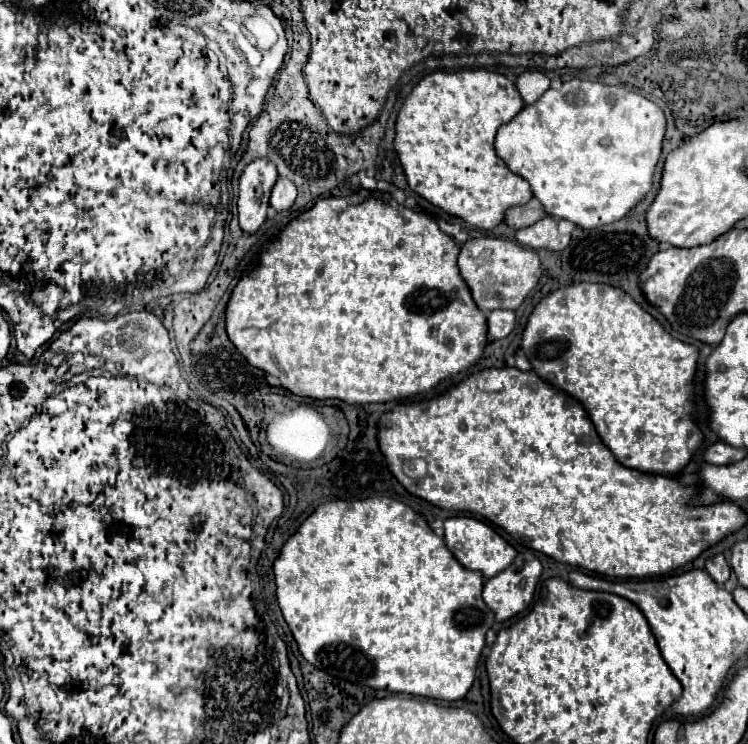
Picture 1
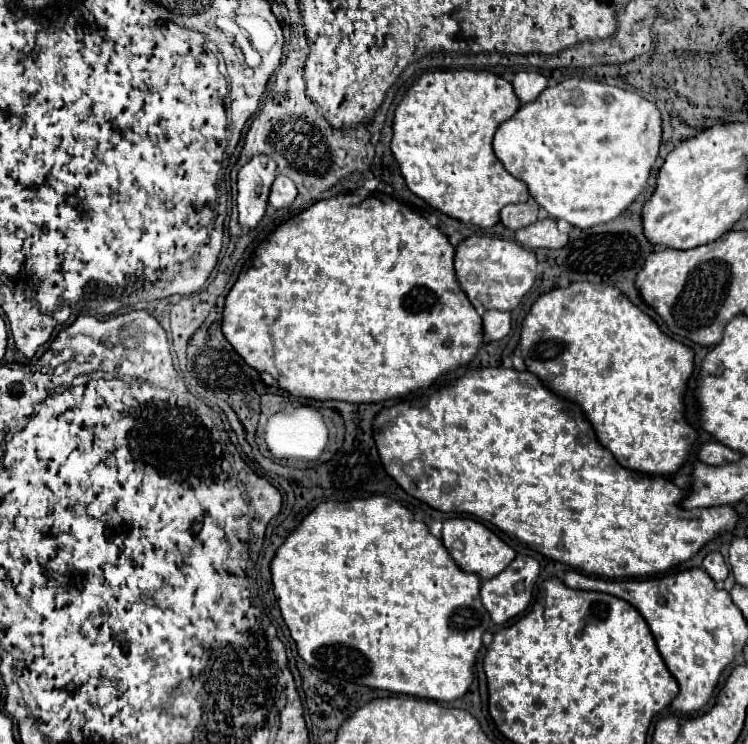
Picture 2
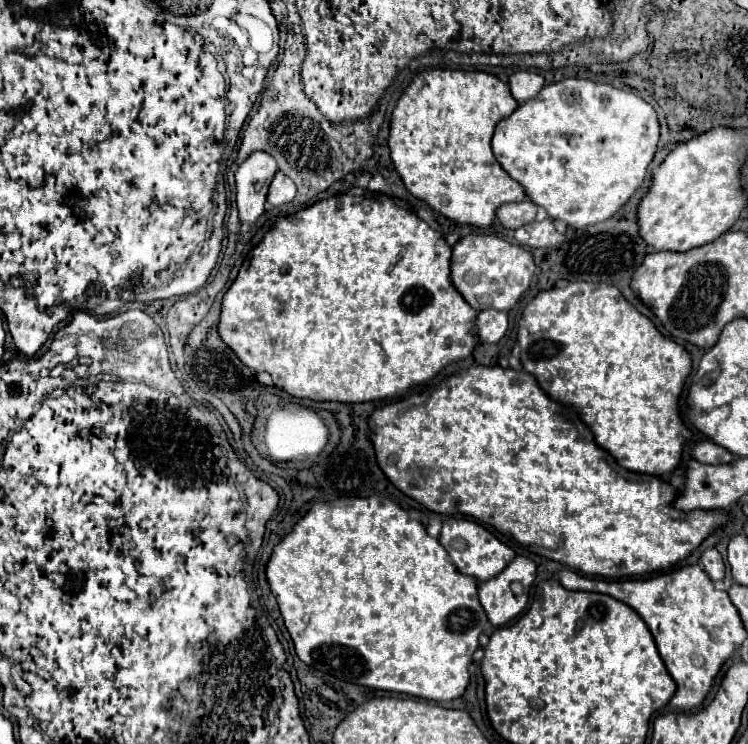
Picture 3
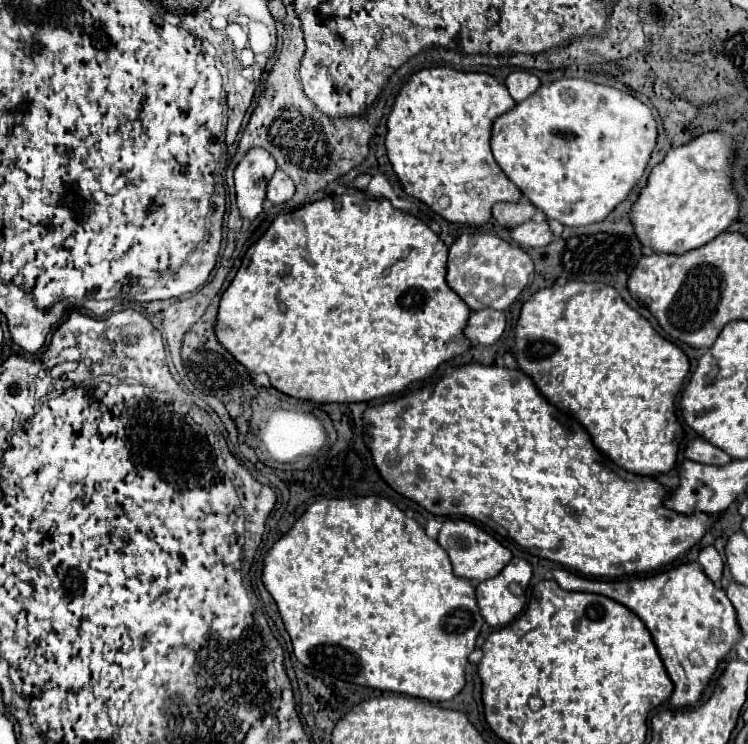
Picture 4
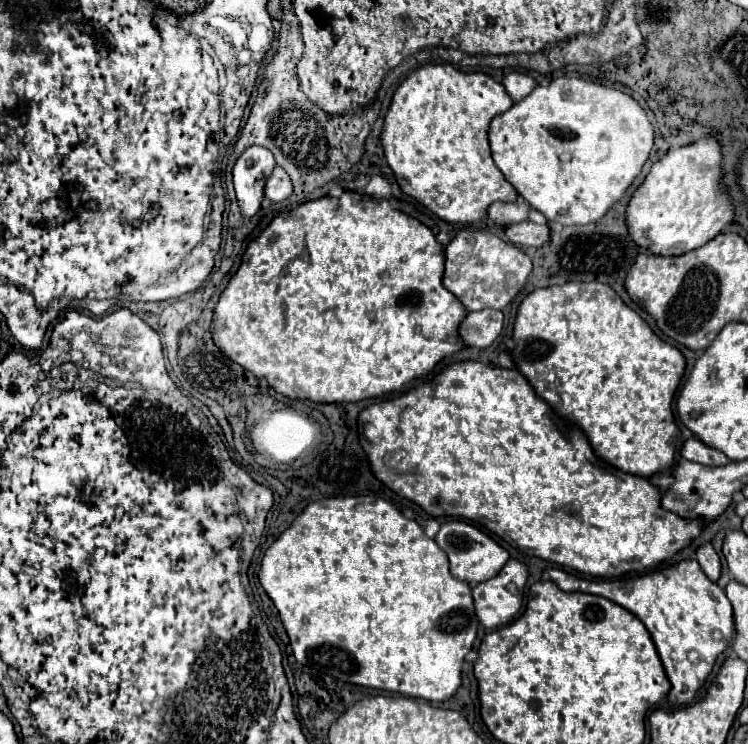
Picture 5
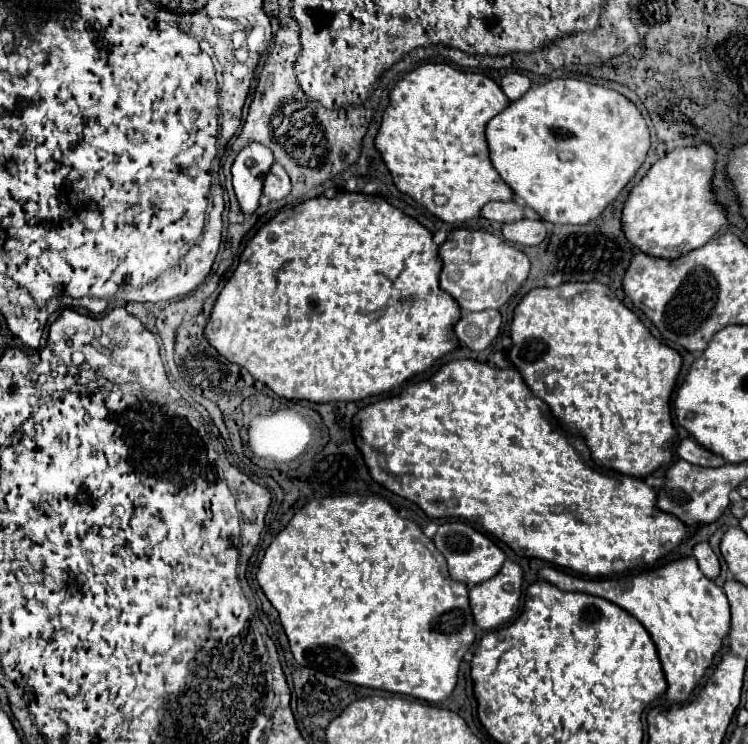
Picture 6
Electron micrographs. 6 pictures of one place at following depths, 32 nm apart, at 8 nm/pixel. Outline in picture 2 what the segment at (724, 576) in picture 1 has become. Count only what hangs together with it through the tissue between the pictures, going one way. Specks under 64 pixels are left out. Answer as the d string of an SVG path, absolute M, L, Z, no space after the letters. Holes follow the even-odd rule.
M712 552L712 554L708 554L706 558L704 558L704 570L712 576L712 580L714 582L724 582L726 578L728 578L728 566L726 566L726 562L724 562L724 558L722 558L722 554L720 552Z

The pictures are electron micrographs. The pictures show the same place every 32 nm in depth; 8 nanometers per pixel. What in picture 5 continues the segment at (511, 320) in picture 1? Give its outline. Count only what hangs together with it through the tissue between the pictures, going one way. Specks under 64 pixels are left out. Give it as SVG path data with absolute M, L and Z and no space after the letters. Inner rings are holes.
M480 310L480 312L468 312L466 320L460 326L460 336L468 346L486 348L490 346L502 332L504 316L500 310Z

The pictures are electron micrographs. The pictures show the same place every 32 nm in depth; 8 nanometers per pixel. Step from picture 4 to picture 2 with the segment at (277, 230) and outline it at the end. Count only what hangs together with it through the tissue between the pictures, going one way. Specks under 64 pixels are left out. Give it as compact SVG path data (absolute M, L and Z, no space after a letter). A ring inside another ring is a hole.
M351 192L328 200L318 200L298 216L278 226L276 232L270 234L268 240L256 250L252 268L248 272L242 270L238 282L232 286L226 298L222 332L228 342L246 360L248 366L256 368L258 372L272 374L278 380L280 388L288 390L294 396L312 400L344 400L350 404L398 400L416 390L426 390L440 376L470 364L478 356L480 346L484 344L484 326L480 324L482 316L476 312L476 308L472 308L472 302L468 300L468 296L464 296L464 290L456 280L456 270L452 268L456 248L450 244L448 236L442 234L436 226L432 226L422 214L412 212L394 198L370 196L364 199Z

